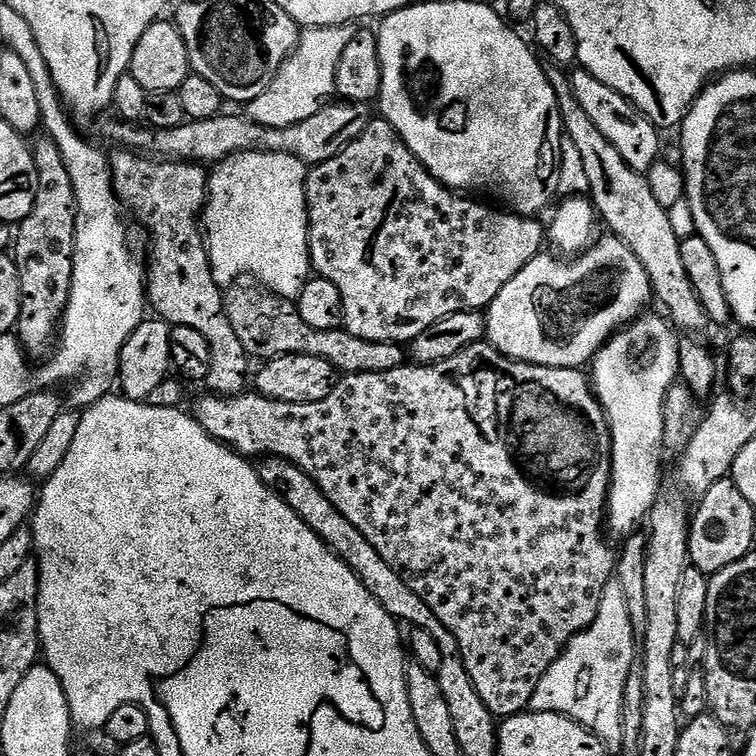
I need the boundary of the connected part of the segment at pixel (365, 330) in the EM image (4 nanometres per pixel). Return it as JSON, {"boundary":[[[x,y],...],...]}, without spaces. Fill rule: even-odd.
{"boundary":[[[374,118],[366,126],[364,133],[350,146],[346,146],[337,156],[326,162],[315,165],[308,173],[308,249],[312,255],[313,269],[324,276],[342,294],[342,310],[344,311],[344,328],[358,338],[366,338],[370,342],[390,342],[404,344],[418,338],[422,330],[430,330],[434,322],[442,322],[442,318],[450,318],[450,314],[459,312],[479,312],[487,309],[489,304],[498,298],[498,290],[522,270],[535,256],[541,255],[543,244],[546,244],[546,228],[536,218],[519,216],[516,212],[503,207],[491,208],[488,204],[479,204],[479,199],[469,198],[440,181],[434,179],[426,170],[426,166],[402,142],[402,138],[383,118]]]}

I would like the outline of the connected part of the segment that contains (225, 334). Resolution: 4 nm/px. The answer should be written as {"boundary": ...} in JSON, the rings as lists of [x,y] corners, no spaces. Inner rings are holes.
{"boundary":[[[116,150],[116,153],[111,153],[110,163],[112,165],[112,185],[116,191],[116,196],[120,199],[121,205],[129,213],[136,215],[136,220],[142,227],[148,231],[148,236],[152,239],[152,245],[148,248],[148,256],[146,255],[146,300],[159,319],[171,326],[190,326],[190,330],[198,330],[198,334],[202,334],[202,338],[206,338],[206,342],[210,342],[210,354],[212,361],[210,362],[210,374],[206,381],[207,391],[217,396],[239,396],[245,391],[250,384],[250,368],[248,372],[248,363],[250,357],[242,346],[242,342],[238,340],[238,335],[234,332],[234,327],[230,324],[230,318],[227,317],[227,306],[225,304],[225,293],[218,286],[218,282],[214,282],[214,274],[210,266],[210,258],[208,257],[208,245],[206,243],[206,232],[202,227],[202,213],[204,206],[208,202],[208,178],[210,175],[209,169],[203,164],[194,164],[183,160],[165,160],[163,158],[153,158],[148,154],[141,154],[136,150]]]}

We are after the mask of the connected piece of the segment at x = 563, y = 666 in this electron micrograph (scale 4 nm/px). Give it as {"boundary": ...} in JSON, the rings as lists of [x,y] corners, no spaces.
{"boundary":[[[614,578],[602,594],[598,614],[585,632],[579,632],[550,670],[538,682],[530,708],[533,712],[557,712],[578,721],[583,728],[589,728],[604,744],[605,749],[616,750],[624,747],[624,691],[629,674],[638,660],[638,633],[632,628],[630,610],[626,610],[626,594]]]}

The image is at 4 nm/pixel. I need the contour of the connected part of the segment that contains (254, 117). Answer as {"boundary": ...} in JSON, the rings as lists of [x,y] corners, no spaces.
{"boundary":[[[346,24],[301,31],[296,48],[278,70],[274,82],[270,82],[261,96],[248,101],[247,119],[266,128],[289,128],[292,124],[300,124],[310,118],[310,114],[318,114],[318,110],[337,95],[338,62],[353,34],[353,29]]]}

